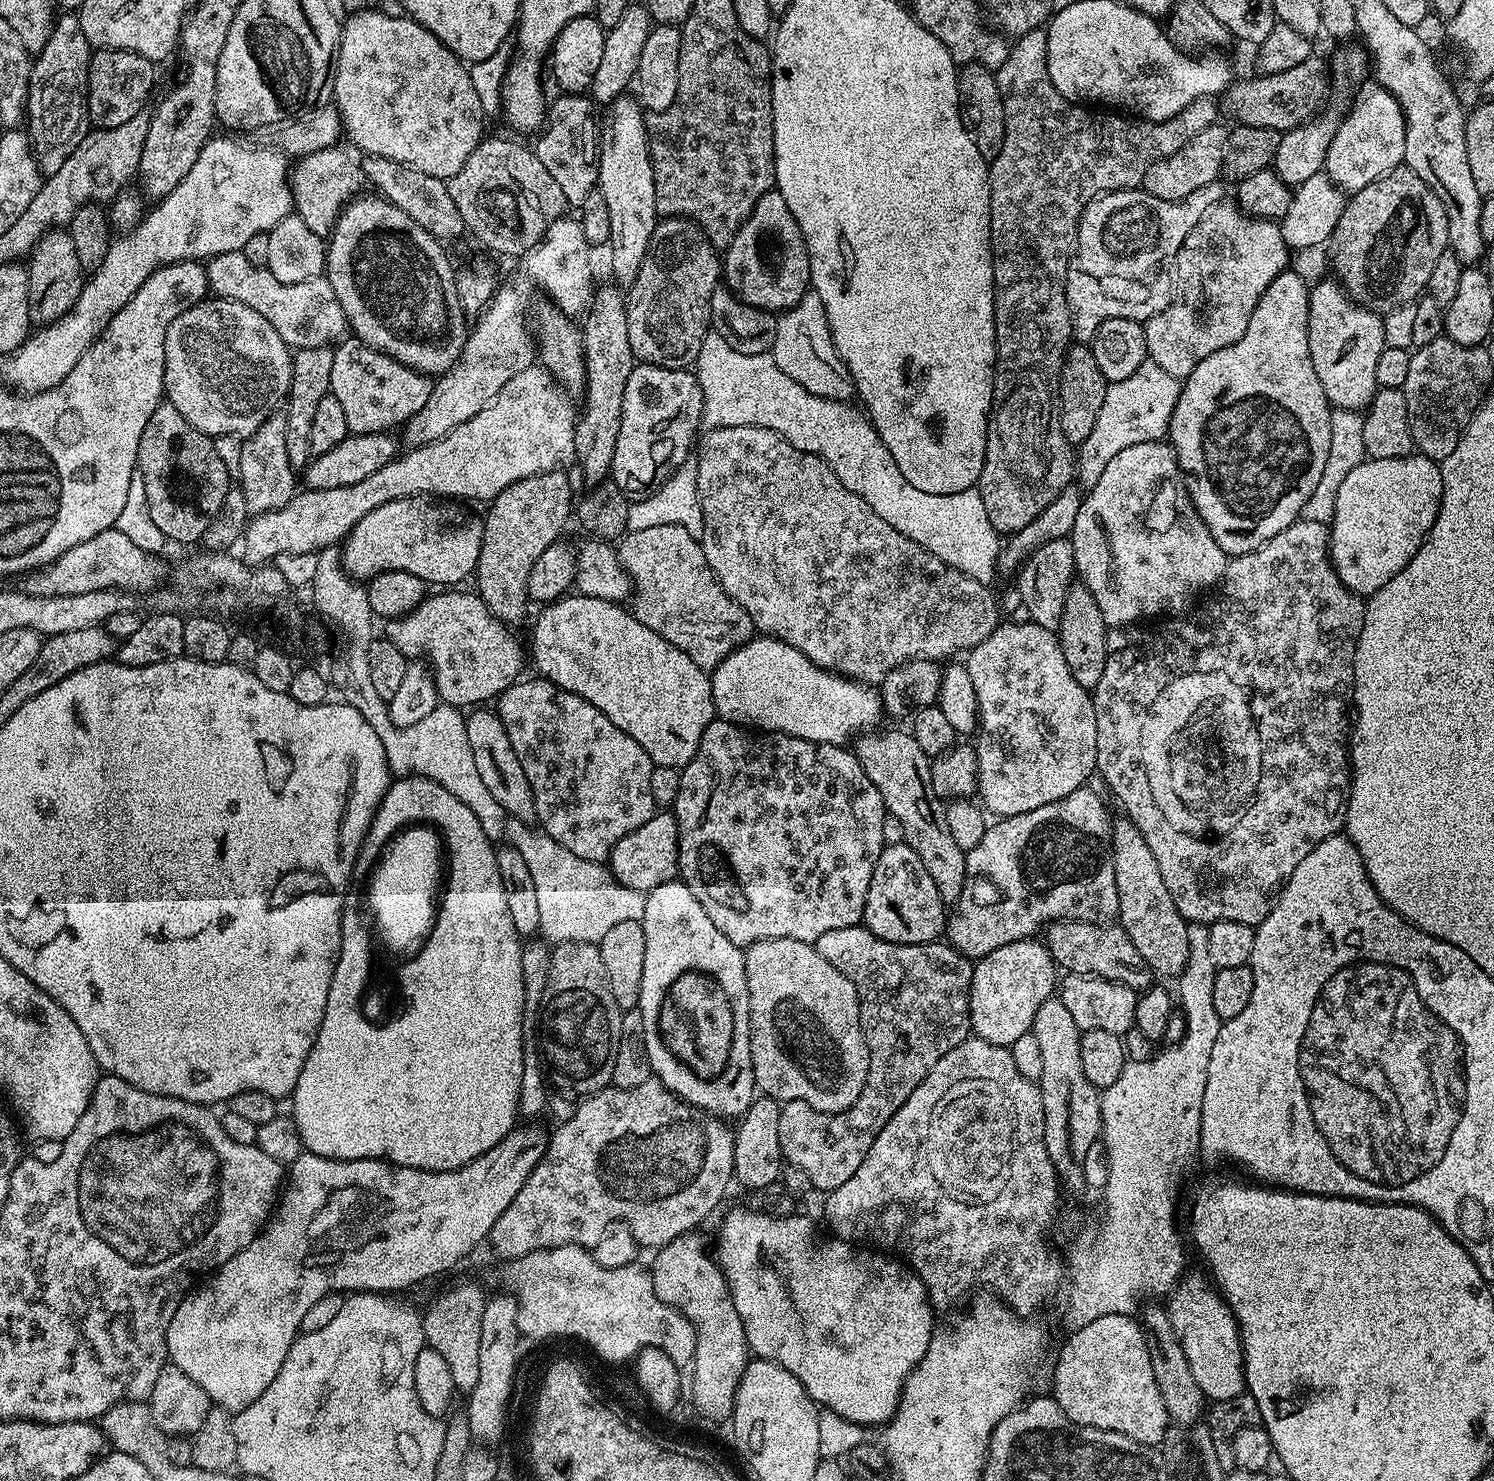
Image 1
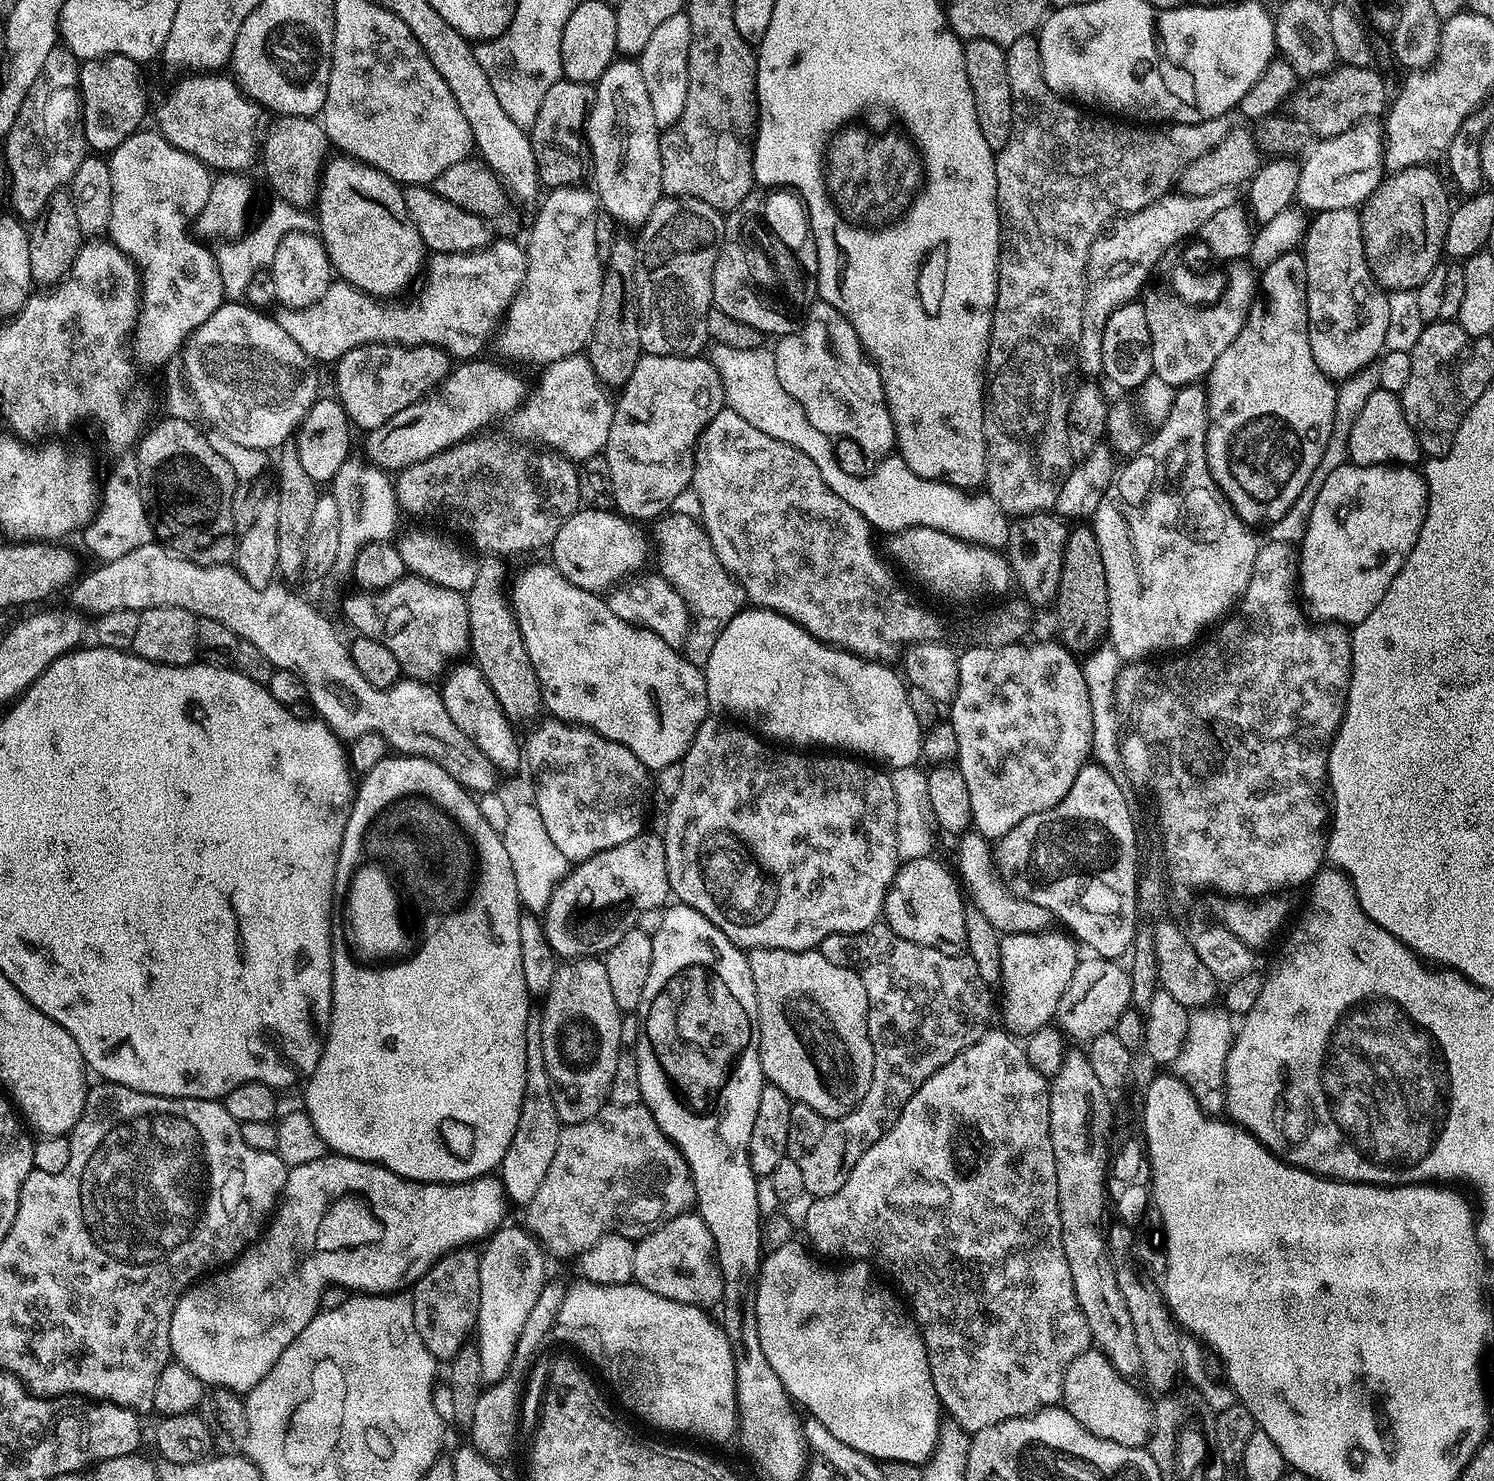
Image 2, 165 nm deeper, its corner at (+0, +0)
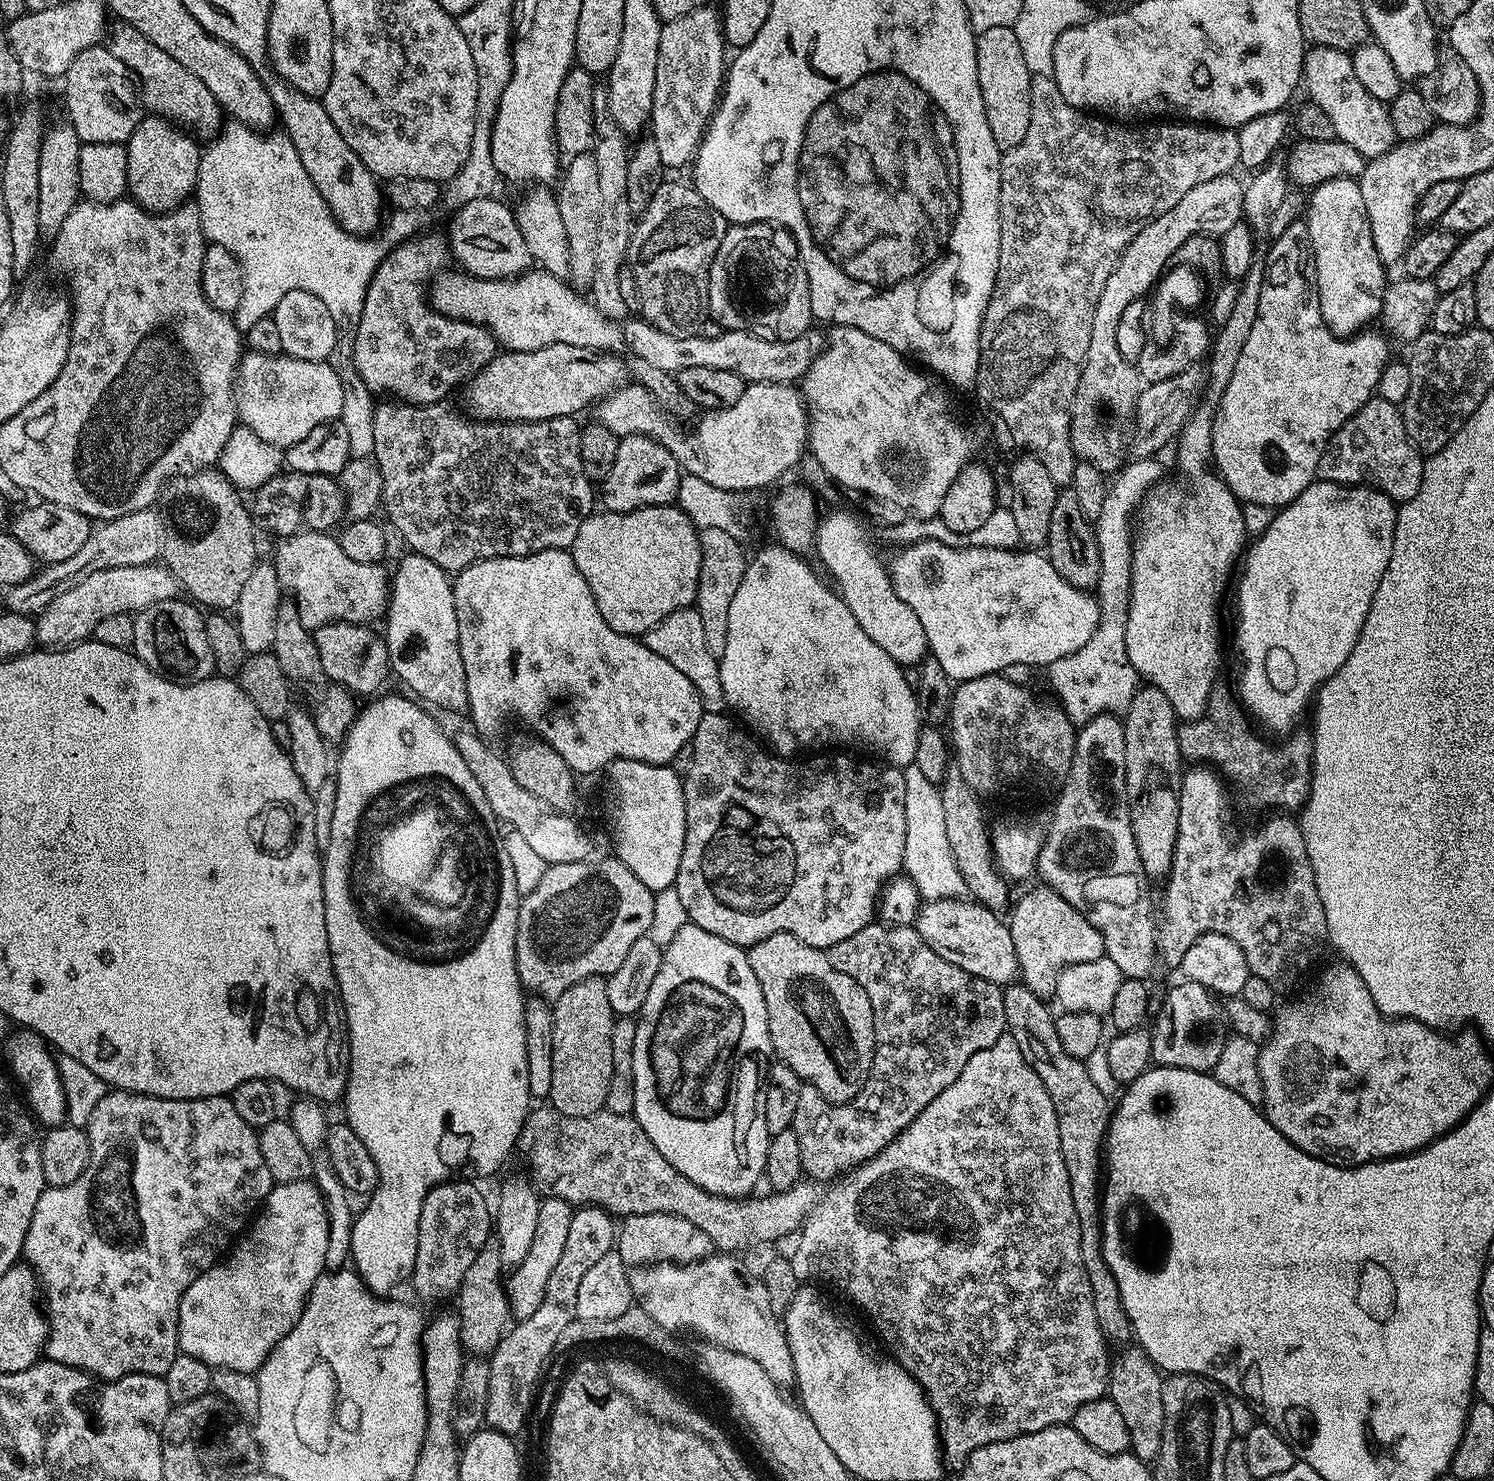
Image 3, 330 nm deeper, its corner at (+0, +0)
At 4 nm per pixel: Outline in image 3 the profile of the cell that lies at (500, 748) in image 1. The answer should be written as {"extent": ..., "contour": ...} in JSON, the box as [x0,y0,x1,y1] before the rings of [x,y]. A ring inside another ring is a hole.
{"extent":[382,554,468,713],"contour":[[[408,554],[408,557],[397,566],[396,573],[393,571],[390,576],[388,610],[383,621],[385,624],[384,628],[382,627],[382,635],[388,647],[391,671],[409,688],[407,691],[417,701],[433,709],[445,708],[448,712],[463,713],[468,706],[466,670],[462,667],[462,650],[458,646],[458,614],[454,610],[452,586],[453,581],[449,573],[442,571],[434,562],[430,562],[430,558]]]}

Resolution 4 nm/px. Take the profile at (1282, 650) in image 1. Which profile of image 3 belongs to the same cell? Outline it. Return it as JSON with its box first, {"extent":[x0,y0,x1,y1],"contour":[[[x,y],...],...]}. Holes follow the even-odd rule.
{"extent":[1177,690,1312,813],"contour":[[[1220,690],[1213,691],[1208,699],[1206,715],[1201,720],[1189,720],[1179,725],[1177,736],[1181,757],[1200,766],[1215,768],[1233,789],[1236,787],[1256,808],[1295,813],[1308,800],[1312,785],[1311,735],[1307,731],[1293,731],[1285,739],[1289,739],[1285,744],[1275,748],[1252,733],[1253,725],[1249,717],[1233,697],[1232,700]]]}

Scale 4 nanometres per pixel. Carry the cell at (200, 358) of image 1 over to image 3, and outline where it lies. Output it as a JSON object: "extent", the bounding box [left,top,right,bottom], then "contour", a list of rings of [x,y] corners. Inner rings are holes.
{"extent":[236,351,344,450],"contour":[[[245,351],[240,357],[236,389],[236,411],[243,427],[254,430],[281,450],[302,442],[310,430],[340,419],[344,383],[331,363],[299,360],[293,356]]]}

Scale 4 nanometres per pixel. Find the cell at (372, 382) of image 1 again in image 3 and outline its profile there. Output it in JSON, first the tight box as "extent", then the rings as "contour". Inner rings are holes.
{"extent":[352,232,498,404],"contour":[[[427,232],[397,244],[376,268],[374,278],[366,290],[366,302],[362,306],[356,327],[356,341],[352,347],[354,366],[368,389],[374,394],[387,394],[409,404],[438,404],[447,401],[448,395],[456,387],[457,391],[461,385],[478,375],[498,354],[496,339],[487,328],[471,324],[469,320],[444,316],[426,299],[430,281],[450,264],[450,249],[445,233]]]}

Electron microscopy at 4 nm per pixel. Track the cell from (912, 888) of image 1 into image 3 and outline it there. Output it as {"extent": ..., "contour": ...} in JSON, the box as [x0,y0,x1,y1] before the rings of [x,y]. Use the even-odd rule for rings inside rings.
{"extent":[914,898,1020,986],"contour":[[[968,898],[929,900],[916,913],[914,927],[917,934],[946,962],[954,962],[962,970],[991,984],[1007,986],[1020,975],[1018,954],[1014,954],[1014,938],[1008,924],[1000,921],[995,911]]]}

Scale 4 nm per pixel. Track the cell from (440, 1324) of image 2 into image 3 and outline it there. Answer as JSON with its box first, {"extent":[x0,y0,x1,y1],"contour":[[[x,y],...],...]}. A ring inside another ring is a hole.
{"extent":[410,1178,494,1300],"contour":[[[453,1178],[436,1184],[420,1205],[418,1254],[410,1269],[410,1285],[424,1300],[448,1300],[457,1295],[466,1270],[494,1232],[494,1212],[484,1201],[479,1183]]]}

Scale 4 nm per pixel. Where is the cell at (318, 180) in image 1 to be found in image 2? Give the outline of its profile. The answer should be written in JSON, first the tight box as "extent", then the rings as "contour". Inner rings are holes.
{"extent":[262,115,330,209],"contour":[[[277,115],[273,120],[276,121],[269,126],[268,133],[262,136],[264,172],[279,199],[307,209],[320,191],[320,173],[326,162],[324,154],[330,150],[328,135],[324,133],[323,123],[311,116]]]}

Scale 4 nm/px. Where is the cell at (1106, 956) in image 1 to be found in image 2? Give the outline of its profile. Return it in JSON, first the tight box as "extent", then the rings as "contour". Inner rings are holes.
{"extent":[956,830,1054,936],"contour":[[[969,830],[959,837],[960,845],[956,848],[956,864],[959,879],[966,889],[967,899],[971,907],[976,908],[1001,934],[1013,936],[1023,932],[1041,932],[1053,927],[1054,917],[1050,910],[1038,906],[1038,902],[1030,902],[1012,891],[999,875],[998,865],[994,859],[993,845],[986,837],[975,830]]]}

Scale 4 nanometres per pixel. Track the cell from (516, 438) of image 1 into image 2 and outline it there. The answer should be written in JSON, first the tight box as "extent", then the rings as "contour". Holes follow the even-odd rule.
{"extent":[532,355,616,462],"contour":[[[587,355],[567,356],[543,369],[544,377],[540,380],[540,390],[532,400],[532,424],[540,431],[541,445],[547,446],[573,462],[589,460],[591,456],[603,453],[610,438],[610,428],[614,422],[616,405],[614,396],[600,380]]]}

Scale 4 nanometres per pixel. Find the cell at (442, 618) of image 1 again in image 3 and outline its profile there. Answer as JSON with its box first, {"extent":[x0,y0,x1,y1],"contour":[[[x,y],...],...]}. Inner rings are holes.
{"extent":[274,532,390,630],"contour":[[[298,532],[294,536],[285,536],[279,541],[280,545],[276,548],[276,560],[274,559],[274,567],[278,578],[280,579],[280,587],[285,593],[290,595],[291,603],[295,604],[296,612],[300,616],[300,622],[305,624],[309,630],[315,630],[323,626],[323,624],[333,624],[334,622],[346,622],[347,624],[366,624],[371,625],[372,620],[379,621],[381,617],[387,613],[388,610],[388,597],[390,595],[390,576],[386,571],[383,572],[383,567],[380,564],[367,564],[366,562],[354,562],[342,550],[339,539],[335,535],[328,532]]]}

